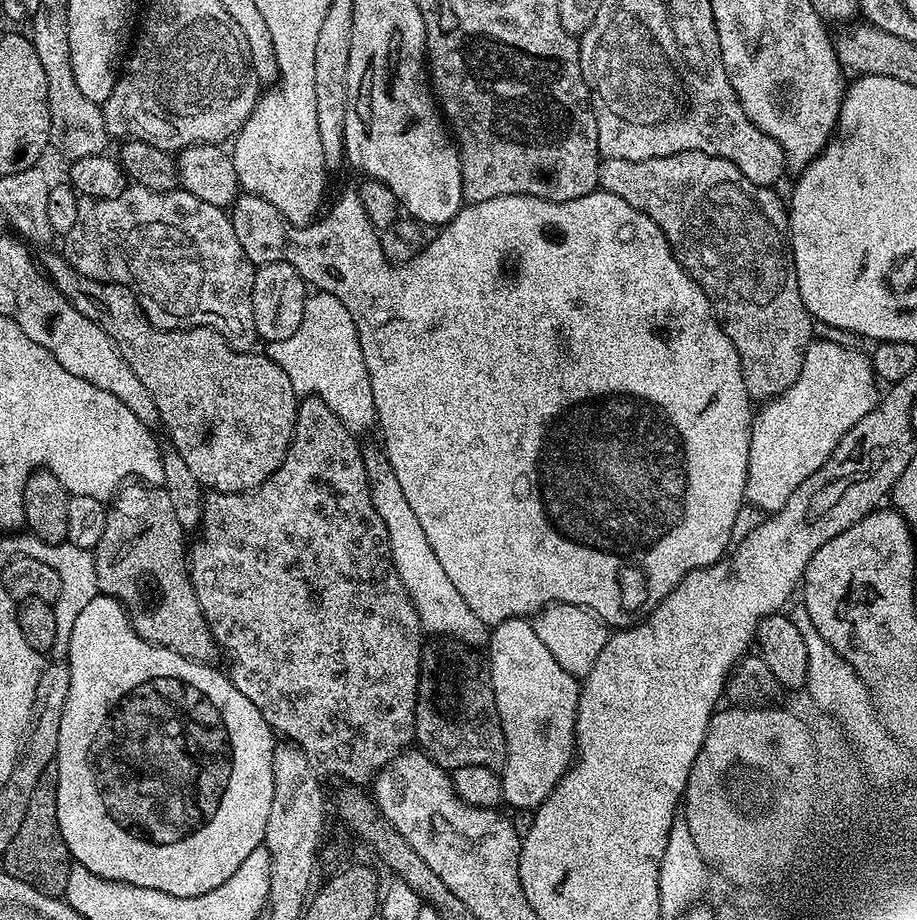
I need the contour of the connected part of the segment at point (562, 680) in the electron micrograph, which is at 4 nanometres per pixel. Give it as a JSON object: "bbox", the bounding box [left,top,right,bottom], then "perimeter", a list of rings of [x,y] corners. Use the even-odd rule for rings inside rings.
{"bbox":[486,618,582,810],"perimeter":[[[517,618],[495,625],[495,627],[491,629],[488,637],[486,651],[488,651],[488,656],[486,655],[486,664],[490,669],[494,698],[496,699],[498,710],[500,711],[500,721],[502,722],[502,730],[506,738],[506,754],[508,757],[504,759],[500,778],[502,790],[504,791],[504,804],[507,805],[507,807],[510,806],[509,809],[512,810],[517,808],[531,808],[535,810],[539,808],[541,802],[555,790],[557,782],[567,774],[568,769],[572,766],[574,753],[576,751],[576,715],[578,714],[578,702],[580,701],[580,689],[582,684],[577,677],[572,676],[569,672],[564,670],[558,662],[554,662],[554,654],[550,654],[550,650],[546,650],[546,645],[540,641],[538,634],[534,634],[532,625],[527,619]]]}

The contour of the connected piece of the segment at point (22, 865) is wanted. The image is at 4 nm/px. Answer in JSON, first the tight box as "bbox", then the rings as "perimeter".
{"bbox":[2,763,73,897],"perimeter":[[[53,763],[42,770],[42,778],[38,778],[38,783],[34,785],[30,806],[26,806],[26,818],[22,818],[22,826],[18,826],[18,834],[14,834],[14,842],[6,846],[6,854],[2,857],[2,868],[14,878],[18,878],[18,882],[26,882],[26,886],[34,886],[34,890],[42,894],[63,897],[73,863],[66,842],[62,838],[62,830],[58,826],[58,770]]]}

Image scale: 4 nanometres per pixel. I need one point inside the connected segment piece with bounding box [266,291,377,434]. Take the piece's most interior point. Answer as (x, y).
(323, 357)

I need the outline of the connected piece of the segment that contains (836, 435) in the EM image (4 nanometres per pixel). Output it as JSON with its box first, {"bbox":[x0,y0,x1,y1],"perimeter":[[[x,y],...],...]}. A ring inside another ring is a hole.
{"bbox":[745,339,878,514],"perimeter":[[[813,339],[802,358],[802,370],[788,392],[776,396],[755,413],[750,434],[745,501],[765,514],[782,510],[790,494],[830,458],[838,442],[878,399],[878,377],[871,359],[836,340]]]}

